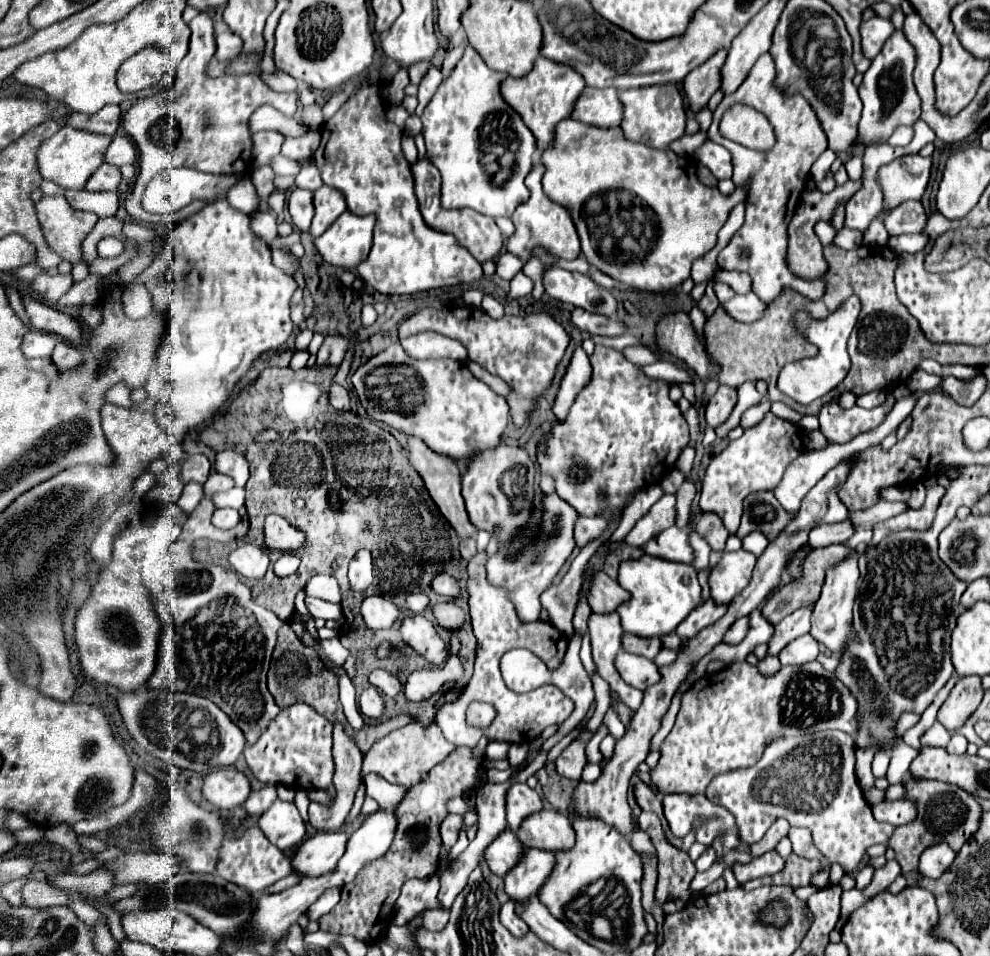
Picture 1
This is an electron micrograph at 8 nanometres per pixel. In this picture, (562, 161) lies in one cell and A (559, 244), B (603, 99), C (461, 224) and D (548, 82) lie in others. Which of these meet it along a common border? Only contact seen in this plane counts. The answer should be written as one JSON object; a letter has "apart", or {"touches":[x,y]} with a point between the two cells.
{"A":{"touches":[562,206]},"B":{"touches":[592,124]},"C":"apart","D":{"touches":[554,131]}}

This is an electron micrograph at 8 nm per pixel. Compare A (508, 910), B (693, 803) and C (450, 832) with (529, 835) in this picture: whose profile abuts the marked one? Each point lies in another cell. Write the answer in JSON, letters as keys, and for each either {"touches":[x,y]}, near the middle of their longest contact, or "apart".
{"A":"apart","B":"apart","C":"apart"}

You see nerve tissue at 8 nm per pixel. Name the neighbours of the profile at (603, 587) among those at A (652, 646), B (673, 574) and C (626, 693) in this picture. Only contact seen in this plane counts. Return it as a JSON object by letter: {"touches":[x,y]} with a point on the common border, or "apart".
{"A":"apart","B":{"touches":[624,590]},"C":{"touches":[603,613]}}

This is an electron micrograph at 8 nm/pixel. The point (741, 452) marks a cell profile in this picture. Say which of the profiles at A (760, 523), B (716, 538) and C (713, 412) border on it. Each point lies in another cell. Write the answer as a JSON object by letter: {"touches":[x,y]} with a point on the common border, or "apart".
{"A":{"touches":[742,505]},"B":{"touches":[720,519]},"C":"apart"}

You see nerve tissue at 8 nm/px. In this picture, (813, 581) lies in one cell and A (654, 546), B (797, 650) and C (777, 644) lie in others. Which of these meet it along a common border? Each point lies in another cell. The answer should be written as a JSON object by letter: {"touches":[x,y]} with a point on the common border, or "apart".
{"A":"apart","B":"apart","C":{"touches":[793,612]}}

